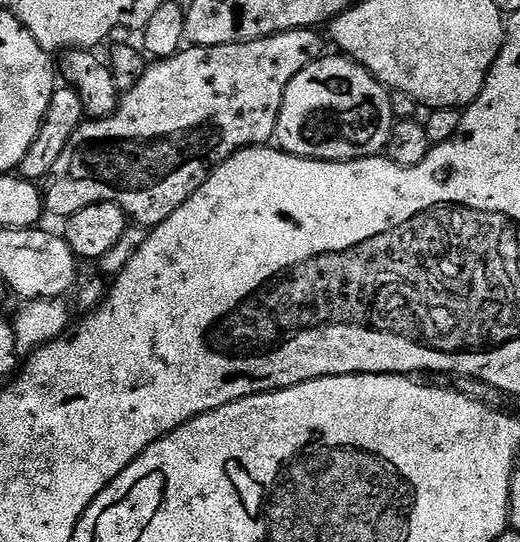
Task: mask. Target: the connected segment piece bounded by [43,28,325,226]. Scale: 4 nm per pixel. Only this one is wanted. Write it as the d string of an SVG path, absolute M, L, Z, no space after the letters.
M299 28L289 32L275 32L272 36L241 44L227 44L213 48L188 46L177 52L175 56L149 63L145 67L140 81L119 97L116 109L112 113L108 116L85 119L74 130L70 142L66 142L66 150L62 150L58 162L54 162L52 167L50 179L47 181L48 188L46 184L46 191L43 193L45 209L49 213L53 212L54 215L60 216L59 218L67 218L86 206L99 204L101 200L105 200L120 204L124 213L137 225L155 226L161 224L163 220L170 218L170 214L174 214L174 210L178 210L178 206L185 204L208 181L208 175L212 173L217 164L221 164L222 161L233 156L235 152L242 151L243 148L267 145L275 137L278 114L282 110L282 98L286 86L290 86L292 79L302 70L306 70L306 66L319 60L325 51L324 40L318 33L316 28Z

